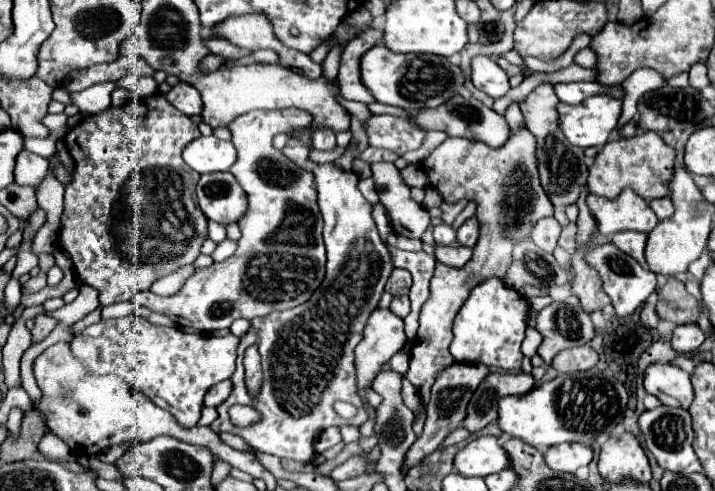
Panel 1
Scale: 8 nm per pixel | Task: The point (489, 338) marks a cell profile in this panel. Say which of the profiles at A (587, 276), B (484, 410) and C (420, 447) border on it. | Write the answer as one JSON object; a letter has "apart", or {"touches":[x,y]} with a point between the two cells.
{"A":"apart","B":{"touches":[511,371]},"C":{"touches":[473,362]}}

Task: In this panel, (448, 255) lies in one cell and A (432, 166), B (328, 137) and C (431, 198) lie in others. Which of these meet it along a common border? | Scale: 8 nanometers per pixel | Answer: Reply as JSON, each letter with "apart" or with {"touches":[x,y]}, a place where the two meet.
{"A":{"touches":[454,266]},"B":"apart","C":"apart"}

